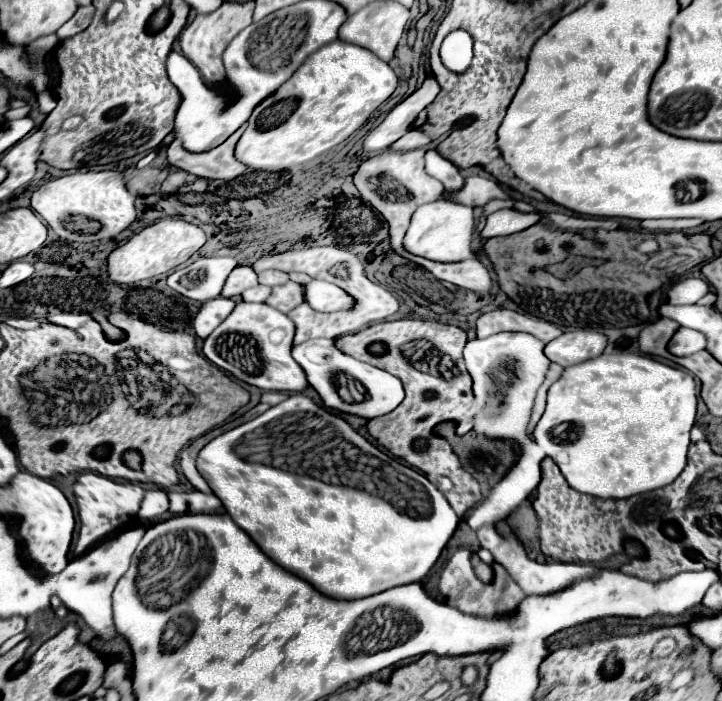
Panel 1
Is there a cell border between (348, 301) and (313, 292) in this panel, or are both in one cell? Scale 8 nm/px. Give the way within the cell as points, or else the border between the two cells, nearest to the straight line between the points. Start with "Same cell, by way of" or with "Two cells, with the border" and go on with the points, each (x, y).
Same cell, by way of (331, 300)

